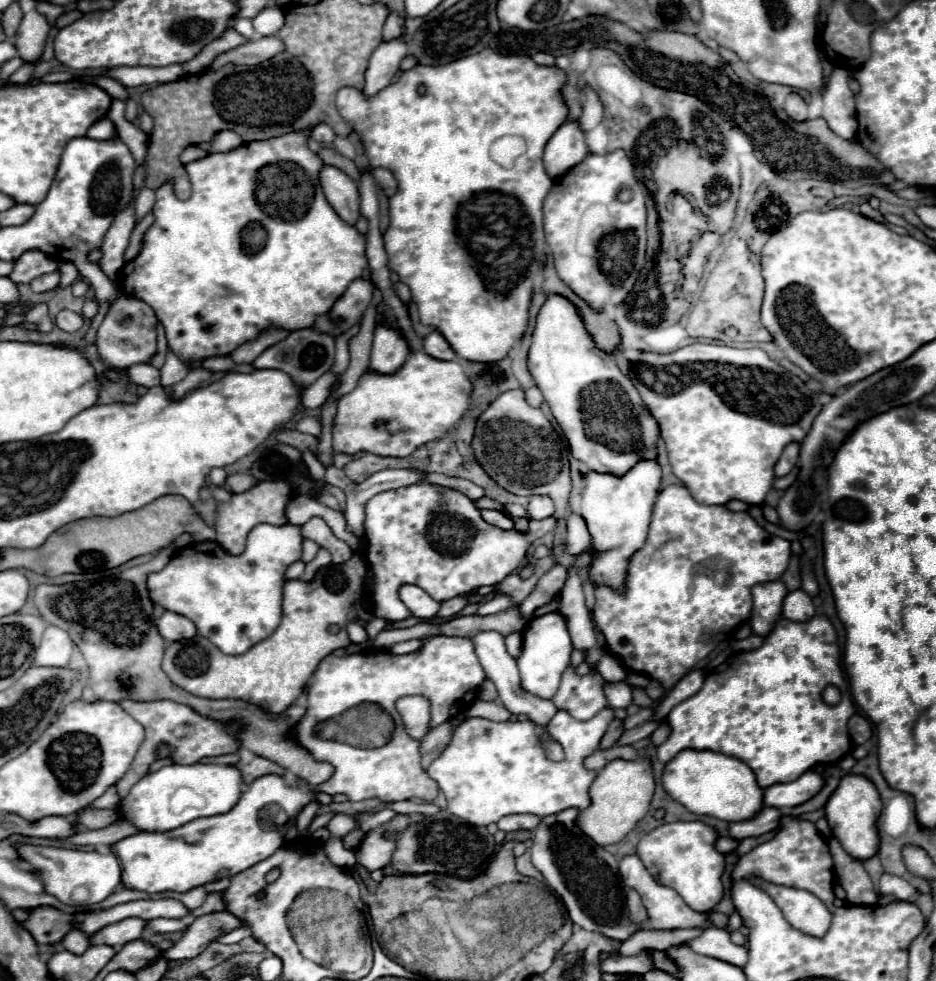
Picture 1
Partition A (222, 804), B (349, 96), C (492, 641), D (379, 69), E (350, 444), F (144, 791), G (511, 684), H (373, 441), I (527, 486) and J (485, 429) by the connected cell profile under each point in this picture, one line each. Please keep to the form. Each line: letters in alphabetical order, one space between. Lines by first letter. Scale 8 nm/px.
A F
B
C G
D
E H
I J

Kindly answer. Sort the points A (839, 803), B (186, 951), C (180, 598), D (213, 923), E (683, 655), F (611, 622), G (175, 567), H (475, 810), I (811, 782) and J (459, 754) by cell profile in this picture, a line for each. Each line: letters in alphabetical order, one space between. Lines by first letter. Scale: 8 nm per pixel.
A
B D
C G
E F
H J
I

